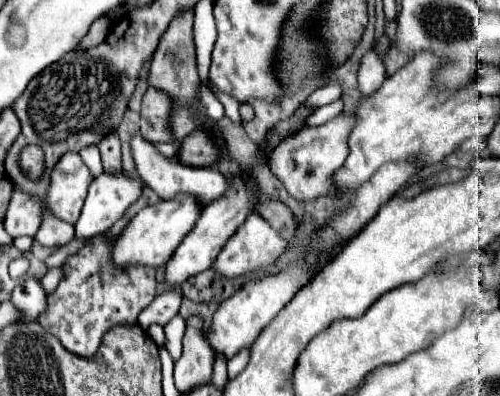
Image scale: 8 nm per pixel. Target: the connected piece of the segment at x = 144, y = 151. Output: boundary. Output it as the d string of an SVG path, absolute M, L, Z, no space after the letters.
M134 133L130 139L130 149L132 149L132 157L138 169L138 175L142 177L142 181L154 189L162 199L170 199L176 193L190 193L194 195L202 205L208 205L210 201L218 199L224 191L226 191L226 179L224 175L216 169L216 167L188 167L182 161L176 159L168 159L164 157L154 143L146 141L140 133Z

